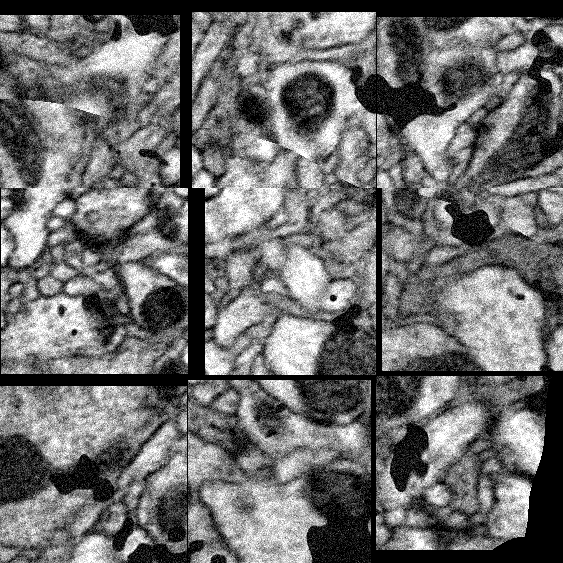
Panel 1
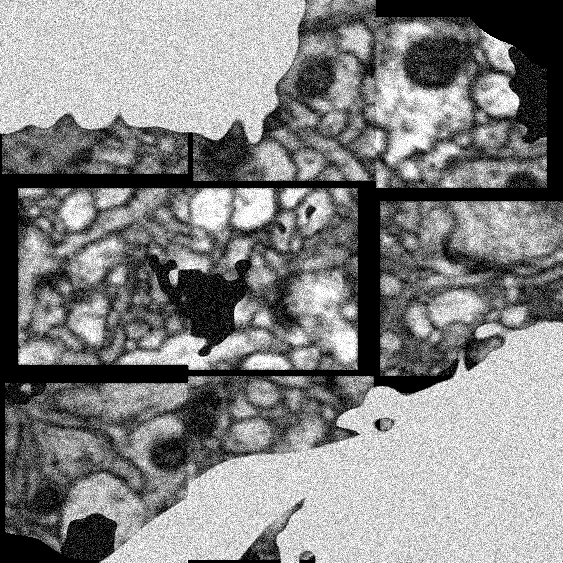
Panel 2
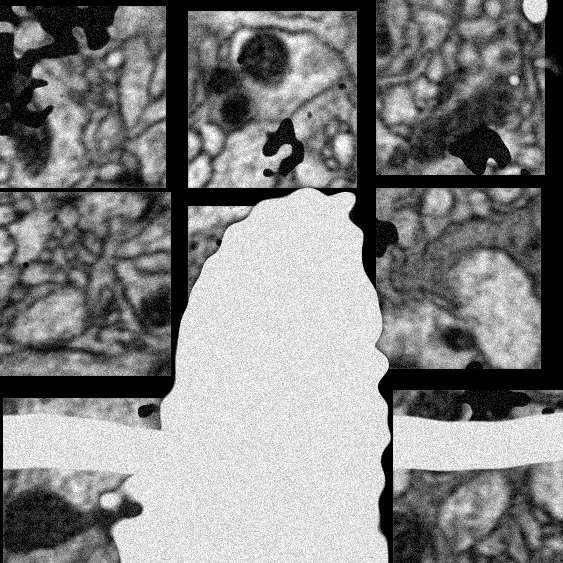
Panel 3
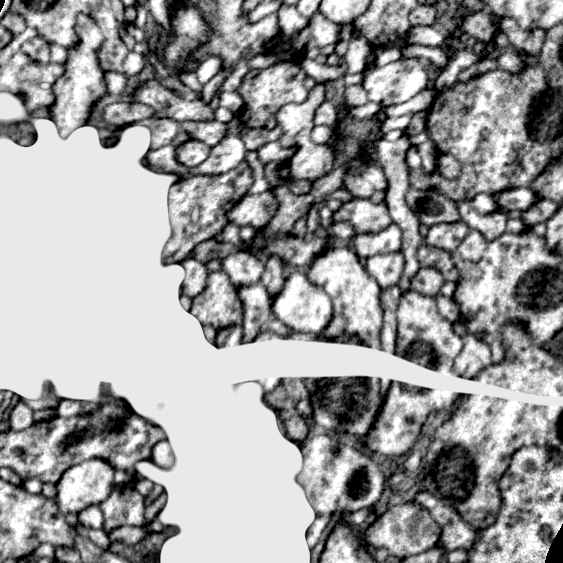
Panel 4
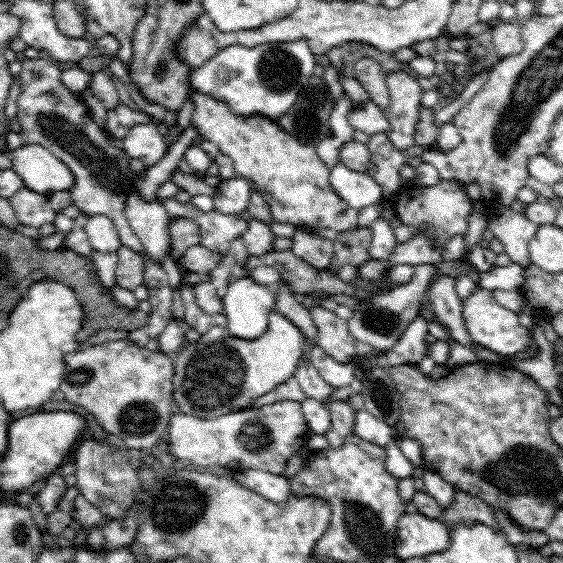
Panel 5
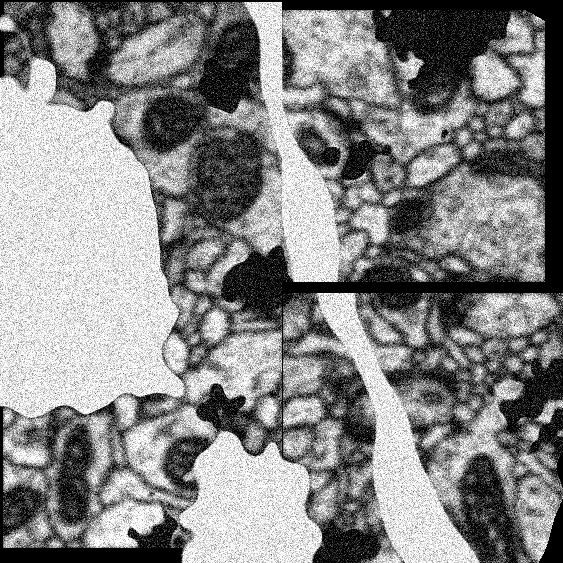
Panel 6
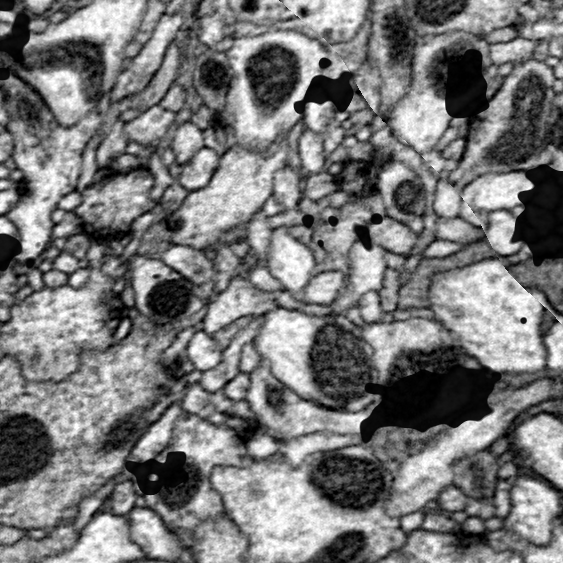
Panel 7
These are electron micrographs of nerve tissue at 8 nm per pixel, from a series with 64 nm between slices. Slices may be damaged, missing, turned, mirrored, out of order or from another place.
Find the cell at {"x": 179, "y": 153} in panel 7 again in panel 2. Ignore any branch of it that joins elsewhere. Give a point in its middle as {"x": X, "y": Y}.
{"x": 261, "y": 392}

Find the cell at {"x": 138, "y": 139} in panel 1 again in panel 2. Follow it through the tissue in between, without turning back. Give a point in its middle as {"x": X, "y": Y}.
{"x": 246, "y": 436}

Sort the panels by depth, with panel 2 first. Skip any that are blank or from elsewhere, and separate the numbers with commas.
2, 4, 5, 3, 6, 1, 7

